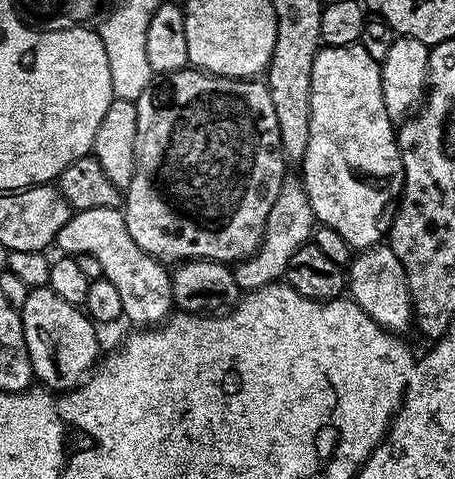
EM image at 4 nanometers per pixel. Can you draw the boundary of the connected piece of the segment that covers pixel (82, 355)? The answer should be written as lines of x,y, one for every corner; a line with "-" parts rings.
50,287
42,288
28,288
27,298
21,310
27,354
31,360
31,372
34,380
40,386
52,391
70,391
87,380
91,370
95,368
100,360
99,337
95,334
97,325
80,306
73,303
65,303
65,299
61,299
61,295
57,295

